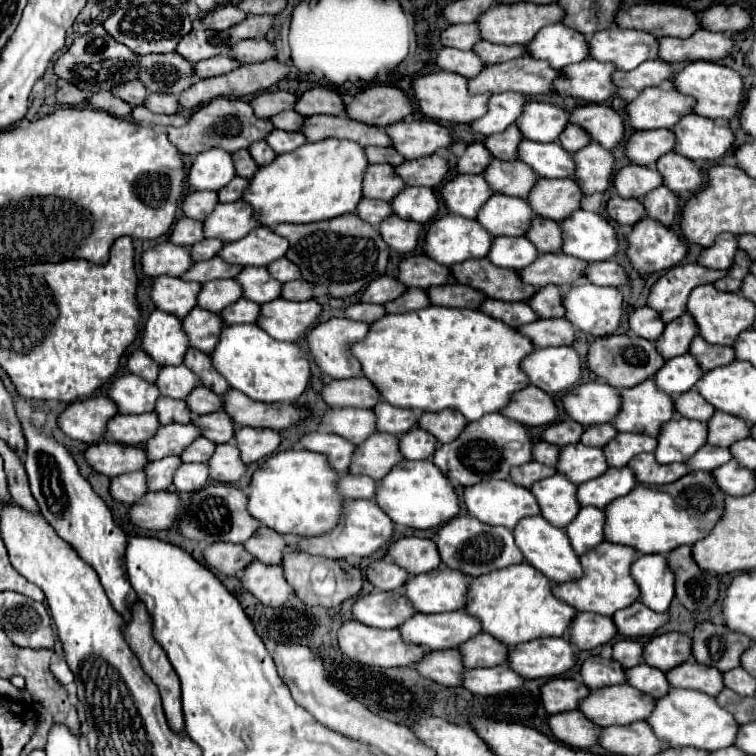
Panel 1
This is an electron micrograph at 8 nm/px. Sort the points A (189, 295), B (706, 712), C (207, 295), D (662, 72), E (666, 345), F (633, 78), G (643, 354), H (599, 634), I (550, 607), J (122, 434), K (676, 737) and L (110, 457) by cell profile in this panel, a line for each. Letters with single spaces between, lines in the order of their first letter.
A
B K
C
D F
E
G
H
I
J
L

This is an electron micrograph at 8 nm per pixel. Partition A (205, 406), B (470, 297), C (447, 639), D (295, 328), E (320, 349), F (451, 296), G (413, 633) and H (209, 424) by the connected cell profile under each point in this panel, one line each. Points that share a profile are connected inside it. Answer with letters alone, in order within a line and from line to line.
A
B F
C G
D
E
H

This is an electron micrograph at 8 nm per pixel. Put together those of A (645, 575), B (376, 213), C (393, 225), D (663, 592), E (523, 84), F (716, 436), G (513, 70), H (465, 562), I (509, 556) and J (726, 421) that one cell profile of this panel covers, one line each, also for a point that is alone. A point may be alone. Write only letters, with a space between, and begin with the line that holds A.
A D
B
C
E G
F J
H I

